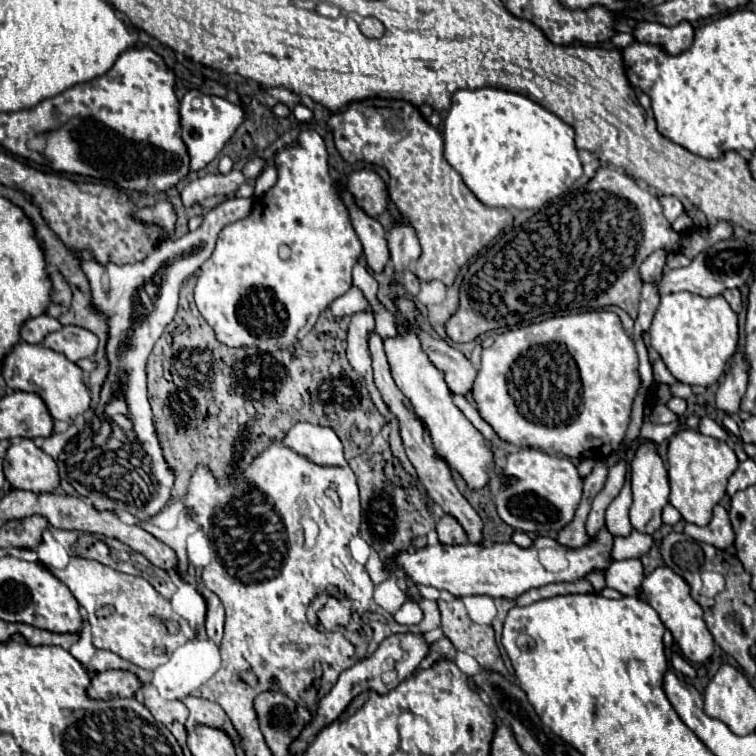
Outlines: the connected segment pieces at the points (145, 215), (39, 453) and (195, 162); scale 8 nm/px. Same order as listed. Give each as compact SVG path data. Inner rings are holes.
M158 201L154 207L138 209L136 211L136 219L148 221L148 223L156 223L156 225L160 225L166 231L172 231L176 215L174 215L174 209L172 209L172 205L168 201Z
M18 439L4 459L4 475L12 489L32 493L52 493L60 485L58 467L32 439Z
M188 91L180 103L180 125L182 125L182 141L190 157L190 171L204 169L220 153L226 141L234 135L244 117L246 111L240 105L232 105L220 97L202 95L198 91Z

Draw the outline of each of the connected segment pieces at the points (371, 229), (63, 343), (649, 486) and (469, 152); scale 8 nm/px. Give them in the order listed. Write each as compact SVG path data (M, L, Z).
M342 191L342 197L344 197L344 203L348 205L350 209L350 217L352 217L352 225L358 233L358 239L362 241L362 247L364 247L364 255L366 255L366 263L368 263L368 269L372 273L382 273L384 267L388 265L390 261L390 253L388 253L388 243L386 243L386 235L384 235L384 229L382 225L368 217L366 213L362 213L348 191Z
M66 325L60 331L54 331L44 337L42 341L44 347L62 353L70 361L82 359L82 357L92 357L98 345L98 337L82 327Z
M650 441L640 443L636 449L636 457L632 461L632 495L634 495L634 503L630 509L630 523L636 531L652 535L662 525L662 509L668 503L670 487L668 487L664 463L654 451L654 445Z
M494 87L454 93L444 121L444 157L488 207L536 209L582 177L574 129L536 101Z

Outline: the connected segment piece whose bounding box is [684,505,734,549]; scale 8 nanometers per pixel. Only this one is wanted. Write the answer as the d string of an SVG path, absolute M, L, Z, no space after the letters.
M722 505L714 507L714 517L706 527L686 523L684 535L692 537L694 541L704 541L704 543L716 545L718 549L726 549L734 543L734 531L732 531L732 525L728 519L728 511Z

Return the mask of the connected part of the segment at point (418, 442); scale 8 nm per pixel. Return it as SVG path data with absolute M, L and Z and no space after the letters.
M372 333L370 335L370 355L372 355L372 367L374 367L374 381L386 401L386 405L390 407L390 411L398 417L400 421L400 435L402 435L402 441L404 441L404 449L408 449L408 459L412 461L414 469L416 469L416 475L420 479L420 483L424 485L424 489L428 491L428 497L446 513L446 515L452 515L460 525L462 529L466 531L468 535L468 541L474 543L474 545L480 545L484 539L482 539L482 519L478 517L478 513L472 509L472 505L462 497L462 493L458 491L452 475L450 475L450 467L440 461L440 457L436 457L436 449L432 449L432 437L428 437L428 429L424 429L424 425L420 425L420 419L416 417L416 413L412 413L412 407L408 405L408 399L400 393L400 389L396 389L396 383L392 381L392 373L390 373L390 365L388 365L388 359L386 359L386 353L384 353L384 345L382 345L382 339Z

